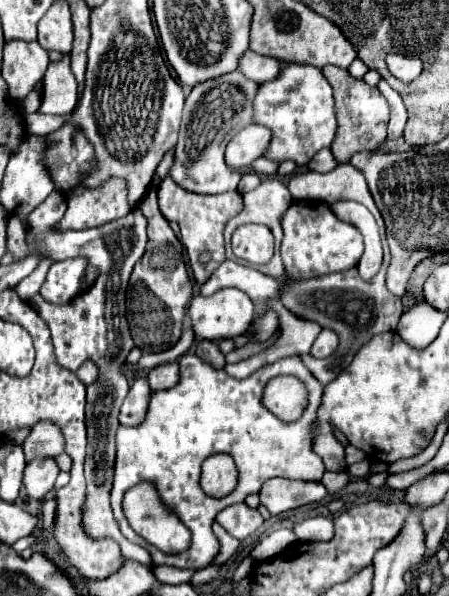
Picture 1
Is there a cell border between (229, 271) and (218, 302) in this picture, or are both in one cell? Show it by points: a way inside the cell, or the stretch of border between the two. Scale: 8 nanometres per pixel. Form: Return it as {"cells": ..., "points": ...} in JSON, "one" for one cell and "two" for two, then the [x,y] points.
{"cells":"two","points":[[201,294],[203,297],[208,297],[221,289],[240,289],[247,293],[254,303],[255,312],[253,319]]}

